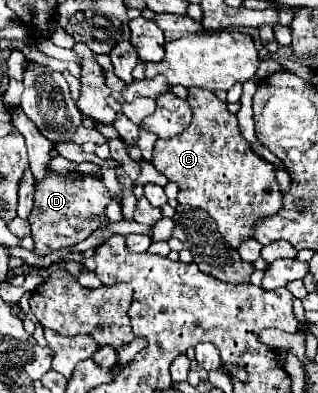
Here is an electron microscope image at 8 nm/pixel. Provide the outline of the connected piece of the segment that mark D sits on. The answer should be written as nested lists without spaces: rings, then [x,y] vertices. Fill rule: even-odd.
[[[48,172],[44,180],[36,180],[34,190],[34,210],[30,220],[32,238],[36,242],[36,254],[46,256],[56,248],[72,246],[86,240],[104,218],[104,210],[110,204],[110,192],[106,190],[102,178],[92,174],[82,174],[78,178],[68,178],[64,174]]]

